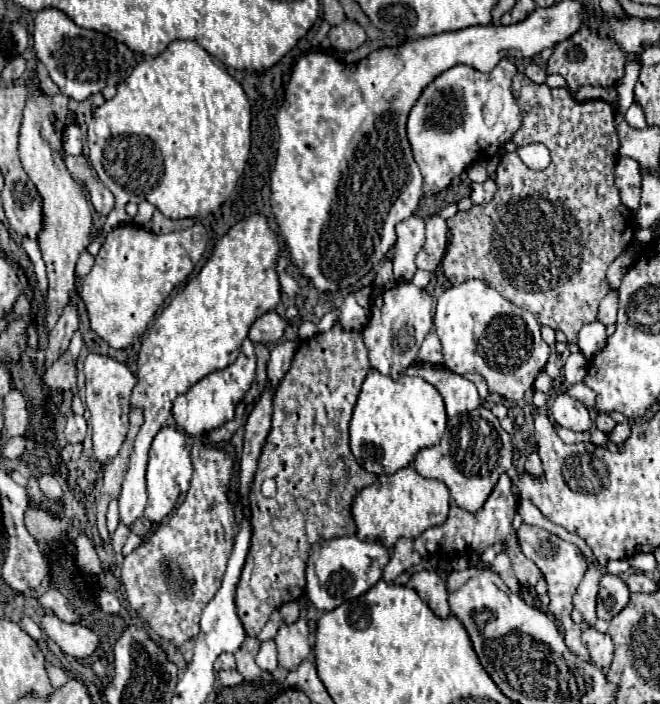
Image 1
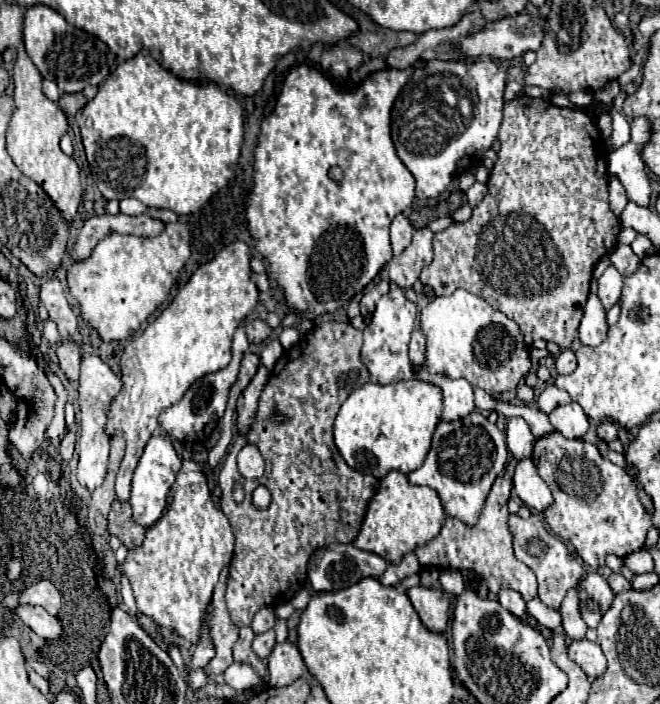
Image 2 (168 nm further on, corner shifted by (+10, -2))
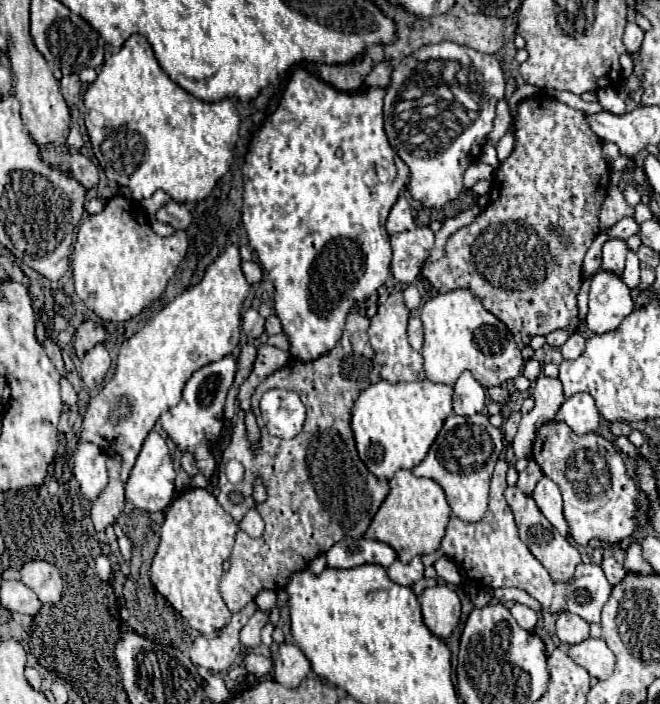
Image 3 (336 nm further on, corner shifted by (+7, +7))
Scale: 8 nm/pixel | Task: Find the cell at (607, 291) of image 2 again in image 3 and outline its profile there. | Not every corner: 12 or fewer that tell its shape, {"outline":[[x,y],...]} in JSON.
{"outline":[[625,240],[603,246],[601,268],[623,274]]}

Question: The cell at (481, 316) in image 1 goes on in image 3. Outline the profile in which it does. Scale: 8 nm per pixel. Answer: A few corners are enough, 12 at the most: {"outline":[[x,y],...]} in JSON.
{"outline":[[463,288],[421,308],[423,368],[483,388],[525,364],[505,324]]}

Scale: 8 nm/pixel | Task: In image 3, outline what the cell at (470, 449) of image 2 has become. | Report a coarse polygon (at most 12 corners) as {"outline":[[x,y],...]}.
{"outline":[[447,416],[411,472],[477,522],[503,434],[489,416]]}

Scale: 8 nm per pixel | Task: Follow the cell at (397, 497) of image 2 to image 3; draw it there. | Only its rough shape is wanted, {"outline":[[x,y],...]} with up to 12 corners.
{"outline":[[399,470],[365,538],[401,562],[435,552],[451,508],[443,488]]}

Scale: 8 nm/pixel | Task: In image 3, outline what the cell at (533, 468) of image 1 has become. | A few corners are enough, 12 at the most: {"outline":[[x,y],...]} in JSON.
{"outline":[[547,476],[535,486],[533,500],[543,516],[569,538],[561,492]]}

